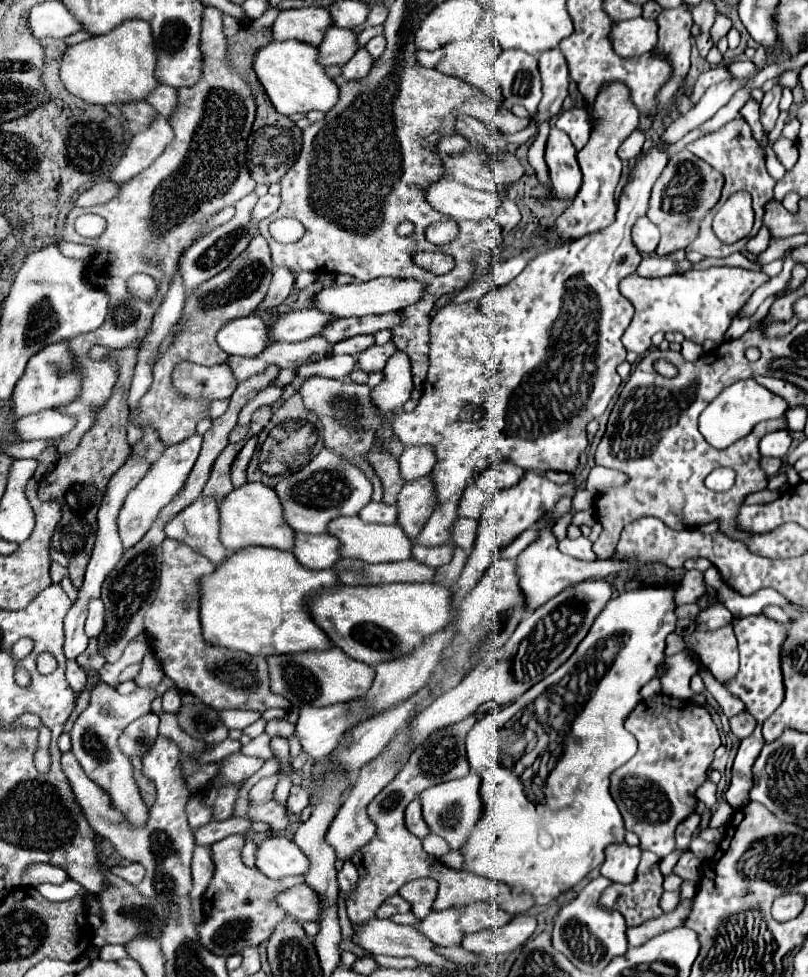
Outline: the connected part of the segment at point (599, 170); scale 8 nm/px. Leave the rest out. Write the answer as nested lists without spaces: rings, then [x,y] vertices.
[[[609,83],[605,87],[605,91],[601,91],[599,97],[595,99],[593,113],[595,113],[593,117],[595,117],[597,127],[593,127],[589,143],[577,155],[581,171],[583,171],[583,185],[581,185],[577,197],[567,205],[563,215],[557,217],[557,221],[549,227],[549,233],[545,233],[545,237],[541,237],[541,241],[537,245],[521,251],[519,255],[515,255],[515,257],[507,259],[505,263],[501,263],[499,267],[495,267],[495,271],[493,271],[495,285],[505,285],[505,283],[513,281],[513,277],[517,277],[525,269],[525,265],[539,253],[555,249],[555,247],[563,247],[565,243],[581,239],[587,233],[601,231],[615,221],[615,213],[617,213],[615,187],[621,177],[621,159],[617,157],[617,147],[639,125],[639,111],[629,101],[629,89],[625,85]]]

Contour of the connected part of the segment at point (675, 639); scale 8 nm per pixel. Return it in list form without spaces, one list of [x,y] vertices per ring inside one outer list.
[[[671,633],[669,637],[667,637],[667,649],[665,649],[665,656],[674,655],[683,649],[685,649],[687,645],[685,645],[685,641],[683,641],[683,637],[679,637],[677,633]]]

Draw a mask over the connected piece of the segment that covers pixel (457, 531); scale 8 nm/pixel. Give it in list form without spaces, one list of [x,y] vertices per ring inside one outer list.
[[[457,519],[453,523],[451,541],[455,541],[459,547],[471,551],[475,537],[477,537],[477,521],[475,519]]]

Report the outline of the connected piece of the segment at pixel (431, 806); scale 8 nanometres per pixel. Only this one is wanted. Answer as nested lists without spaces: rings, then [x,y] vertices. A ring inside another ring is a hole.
[[[469,773],[461,779],[433,785],[419,795],[421,807],[423,807],[423,819],[425,819],[427,827],[431,829],[431,833],[443,837],[451,845],[451,849],[457,849],[457,851],[463,849],[475,823],[479,821],[479,817],[483,813],[479,785],[481,785],[481,779],[477,777],[477,773]]]

